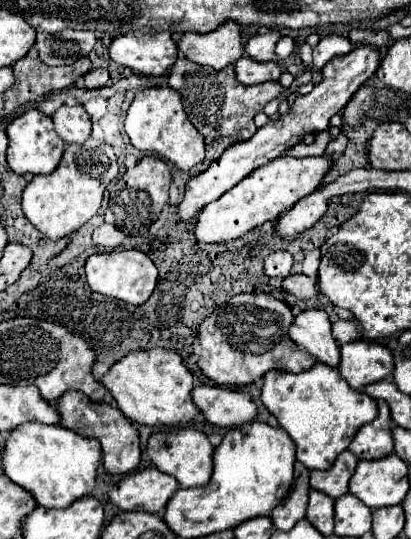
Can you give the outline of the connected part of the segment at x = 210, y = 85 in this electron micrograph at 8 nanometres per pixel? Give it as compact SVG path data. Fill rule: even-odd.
M179 56L175 66L169 72L169 86L181 94L183 108L191 118L193 126L209 140L217 140L219 136L233 136L239 140L247 140L257 132L253 124L253 116L265 108L271 100L279 98L287 88L279 82L263 82L255 86L243 86L235 80L233 66L223 70L213 70L211 66L199 66L185 56Z

